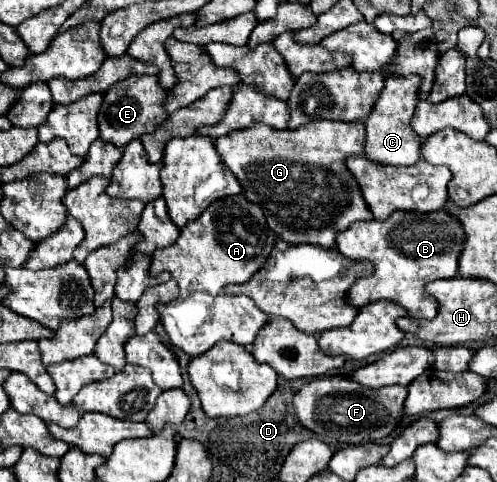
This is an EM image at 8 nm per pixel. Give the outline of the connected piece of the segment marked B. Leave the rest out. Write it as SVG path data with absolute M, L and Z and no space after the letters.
M439 209L433 213L395 211L385 221L359 221L335 237L341 255L355 261L371 261L373 273L361 277L347 291L345 301L363 307L369 301L387 299L401 305L413 319L433 319L437 303L425 295L425 285L435 279L451 279L457 275L457 257L463 247L463 229L457 219Z

